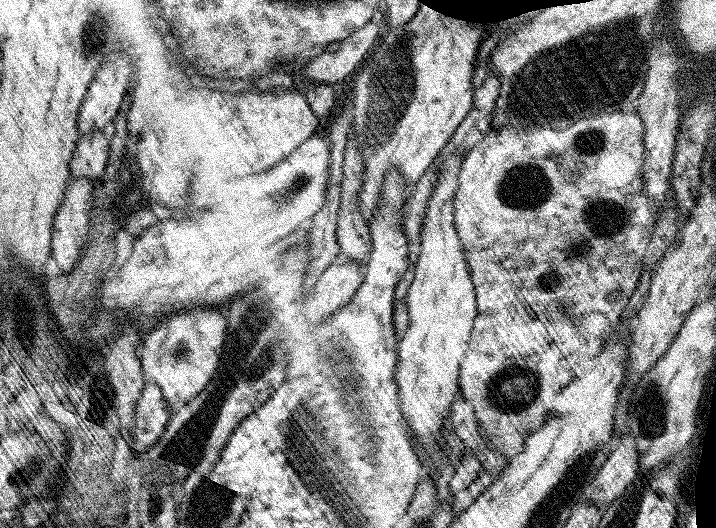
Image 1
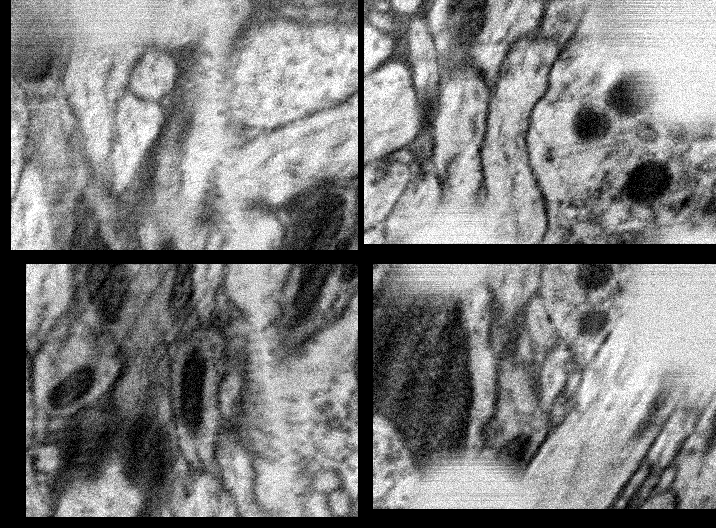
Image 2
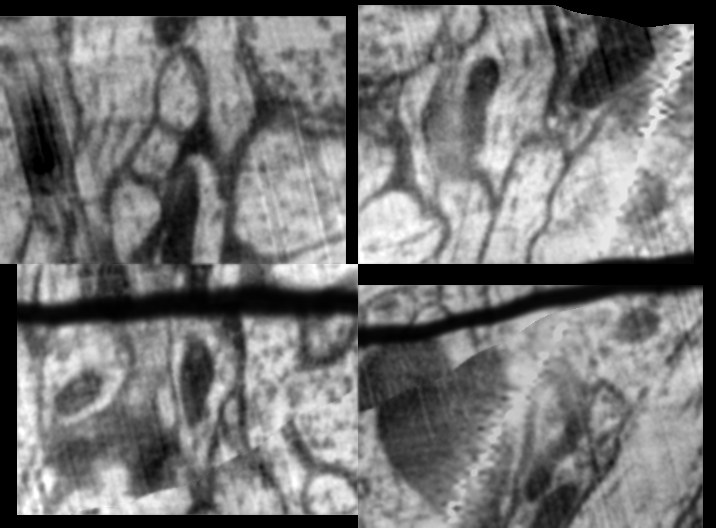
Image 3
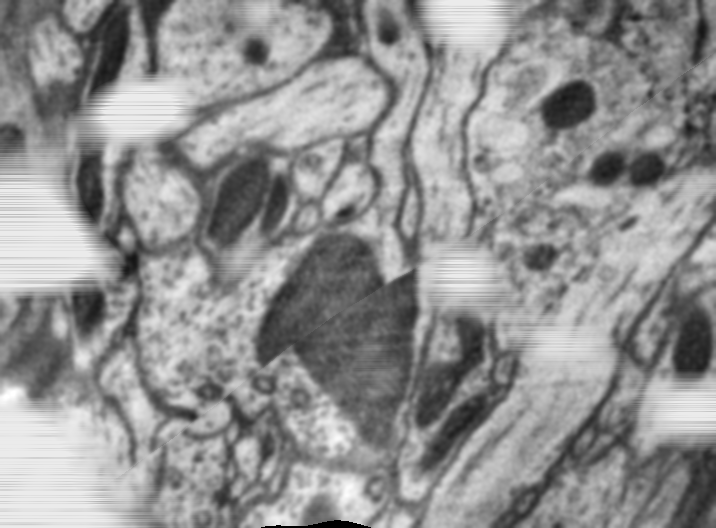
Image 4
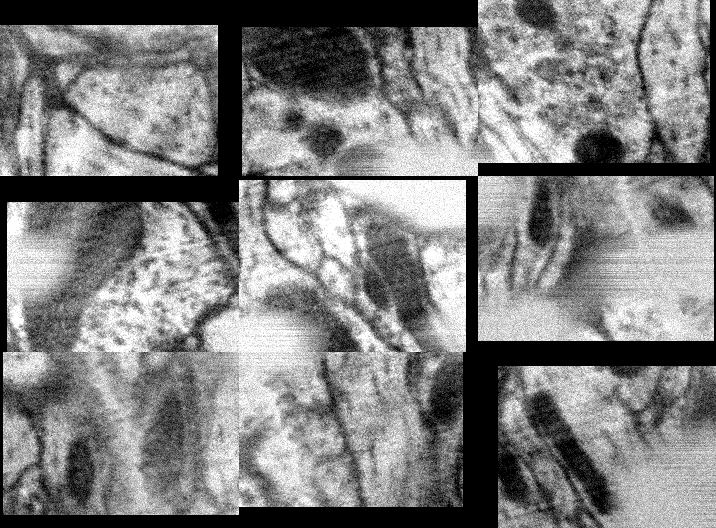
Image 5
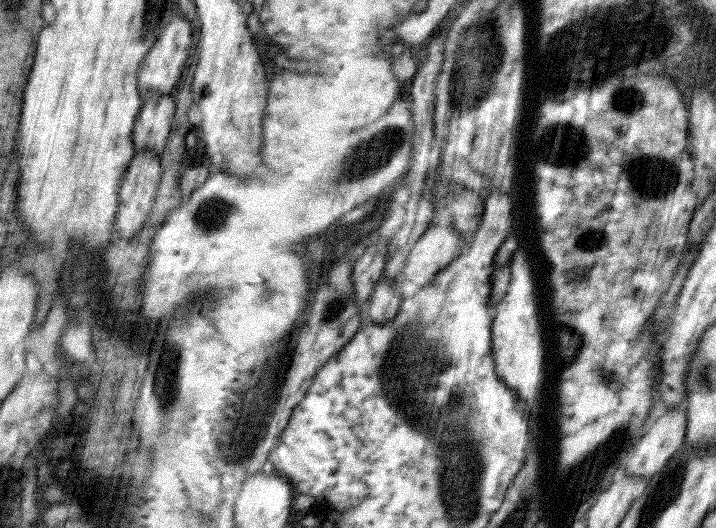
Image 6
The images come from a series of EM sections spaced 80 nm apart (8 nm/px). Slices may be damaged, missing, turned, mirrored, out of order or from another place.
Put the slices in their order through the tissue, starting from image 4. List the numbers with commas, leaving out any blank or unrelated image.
4, 3, 2, 5, 1, 6

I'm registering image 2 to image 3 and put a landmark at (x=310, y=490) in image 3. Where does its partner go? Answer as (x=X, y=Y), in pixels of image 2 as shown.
(x=265, y=479)

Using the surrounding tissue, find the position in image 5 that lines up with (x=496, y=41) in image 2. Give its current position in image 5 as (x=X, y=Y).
(x=459, y=86)

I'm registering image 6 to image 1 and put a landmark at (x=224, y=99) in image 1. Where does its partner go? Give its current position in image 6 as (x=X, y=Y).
(x=311, y=76)

